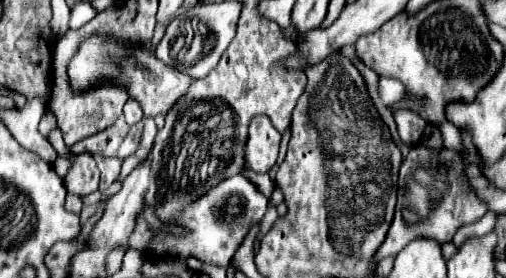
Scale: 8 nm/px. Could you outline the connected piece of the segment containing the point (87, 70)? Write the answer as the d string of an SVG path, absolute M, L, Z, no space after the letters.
M91 37L81 43L79 53L69 63L69 79L71 87L77 91L85 91L95 87L103 79L121 81L129 89L129 97L135 97L145 113L145 117L157 117L169 113L169 109L185 95L185 89L193 83L193 77L185 77L181 71L157 61L147 49L143 47L121 47L111 39Z

